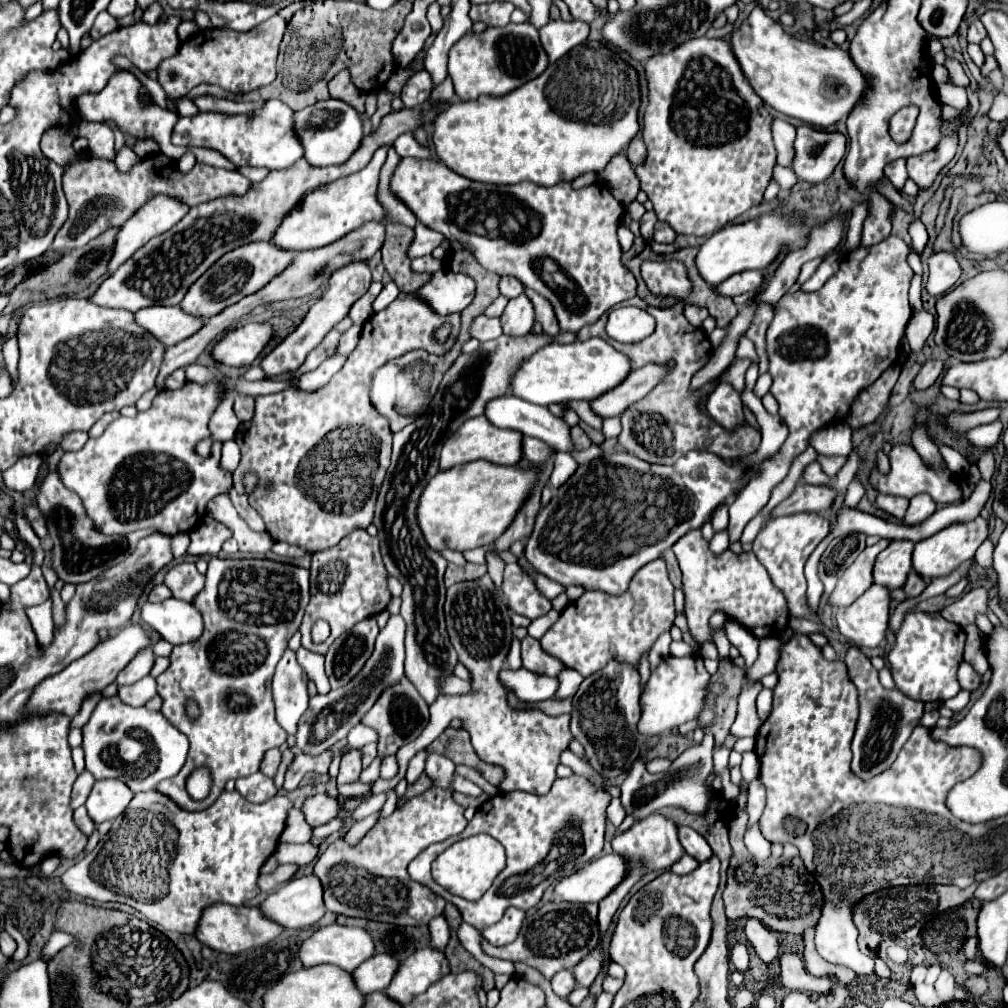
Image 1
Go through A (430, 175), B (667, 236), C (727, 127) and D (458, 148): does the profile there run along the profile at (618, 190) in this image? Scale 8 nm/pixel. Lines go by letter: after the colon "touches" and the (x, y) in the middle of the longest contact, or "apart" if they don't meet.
A: touches (612, 193)
B: apart
C: touches (638, 178)
D: touches (609, 161)

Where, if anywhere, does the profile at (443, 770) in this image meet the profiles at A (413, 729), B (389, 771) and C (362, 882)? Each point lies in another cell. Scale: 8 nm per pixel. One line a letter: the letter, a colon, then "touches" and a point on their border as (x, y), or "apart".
A: apart
B: apart
C: touches (441, 788)

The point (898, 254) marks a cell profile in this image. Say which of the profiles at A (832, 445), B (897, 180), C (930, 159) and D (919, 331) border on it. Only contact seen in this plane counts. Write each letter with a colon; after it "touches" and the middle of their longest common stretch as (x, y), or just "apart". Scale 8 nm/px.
A: touches (823, 427)
B: apart
C: apart
D: touches (908, 322)

